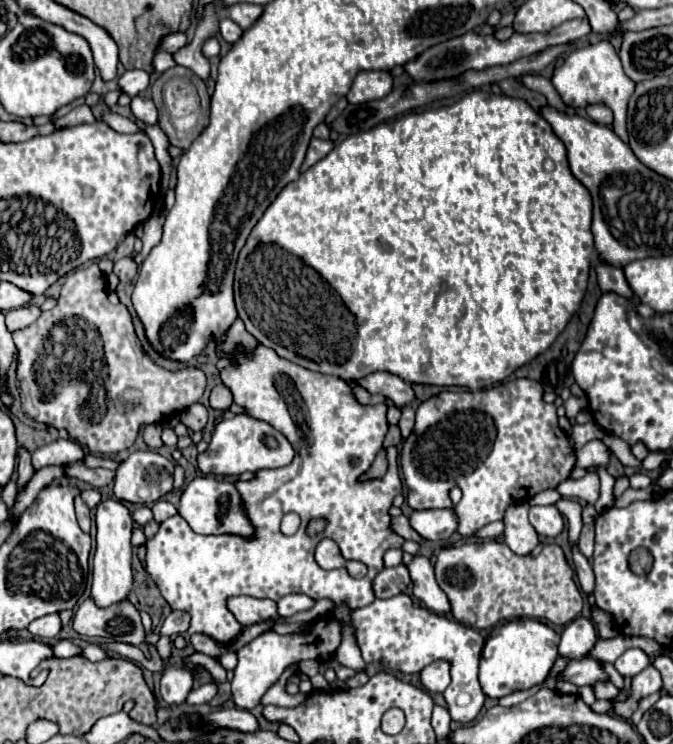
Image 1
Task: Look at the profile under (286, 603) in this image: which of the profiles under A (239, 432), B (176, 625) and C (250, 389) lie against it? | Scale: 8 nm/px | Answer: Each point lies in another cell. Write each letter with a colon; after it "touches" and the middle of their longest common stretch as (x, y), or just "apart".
A: apart
B: apart
C: touches (299, 593)

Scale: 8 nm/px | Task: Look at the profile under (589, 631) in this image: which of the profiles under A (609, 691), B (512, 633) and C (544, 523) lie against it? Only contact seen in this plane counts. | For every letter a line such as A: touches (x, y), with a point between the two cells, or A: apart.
A: apart
B: touches (558, 645)
C: apart

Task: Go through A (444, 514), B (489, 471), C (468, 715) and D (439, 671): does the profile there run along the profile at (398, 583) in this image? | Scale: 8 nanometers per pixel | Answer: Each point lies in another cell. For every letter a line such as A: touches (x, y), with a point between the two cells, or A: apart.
A: apart
B: apart
C: touches (389, 597)
D: apart

